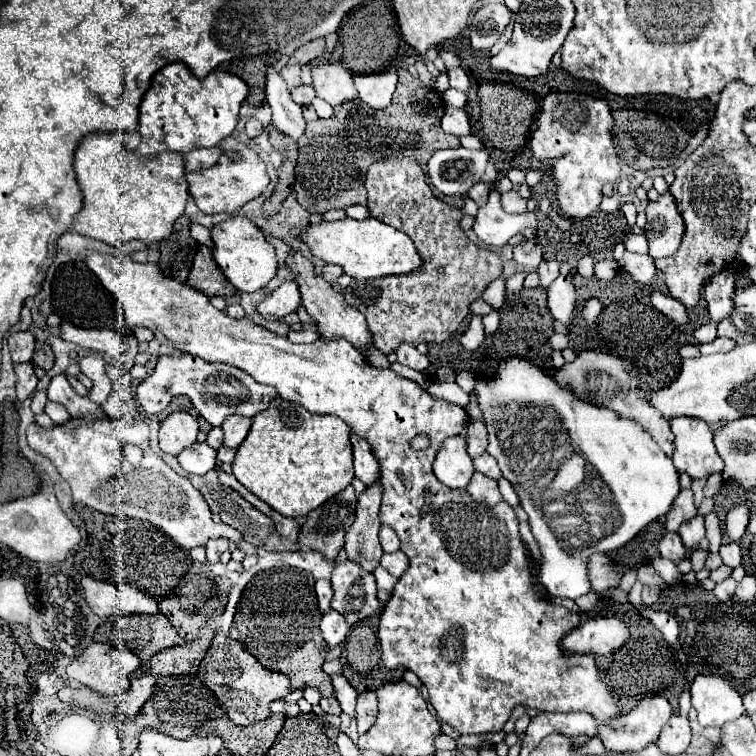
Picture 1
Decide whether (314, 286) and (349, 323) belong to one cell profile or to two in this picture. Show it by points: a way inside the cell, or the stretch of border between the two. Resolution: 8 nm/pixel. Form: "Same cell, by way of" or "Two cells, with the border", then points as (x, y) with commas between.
Same cell, by way of (344, 324)

